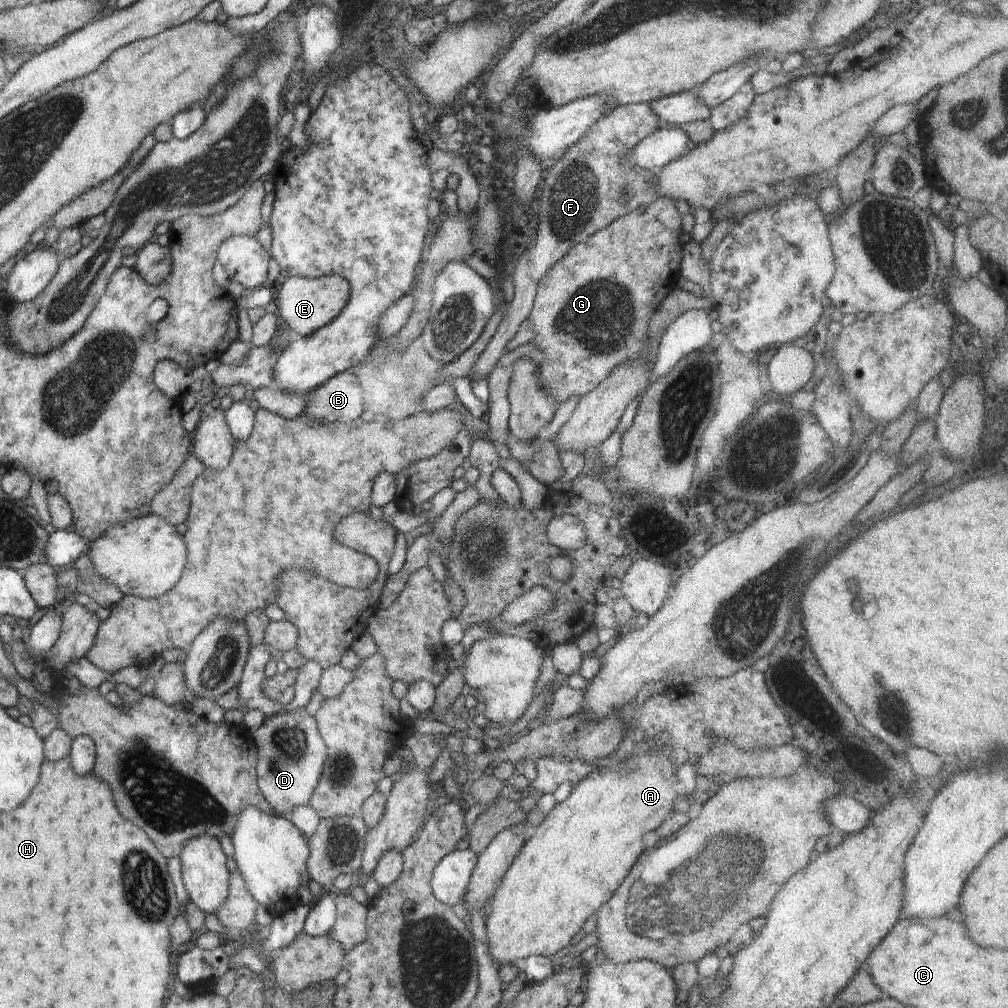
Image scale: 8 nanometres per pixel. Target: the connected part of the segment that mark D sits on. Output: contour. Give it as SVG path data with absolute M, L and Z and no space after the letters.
M304 708L285 710L266 716L252 734L258 750L257 784L276 815L286 817L300 805L308 805L320 782L326 762L326 744L320 736L317 720Z

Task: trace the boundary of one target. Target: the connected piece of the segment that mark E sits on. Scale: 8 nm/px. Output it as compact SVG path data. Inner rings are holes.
M339 274L322 275L313 279L288 277L288 280L274 288L279 321L293 335L308 336L328 325L349 304L351 286L347 278Z

